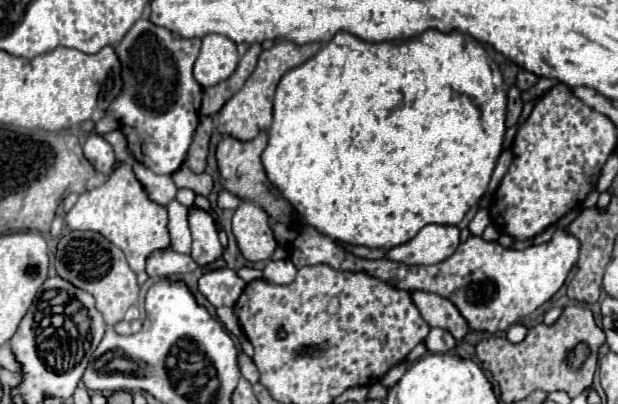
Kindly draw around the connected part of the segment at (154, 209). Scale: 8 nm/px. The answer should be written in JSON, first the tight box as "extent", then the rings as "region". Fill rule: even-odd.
{"extent":[64,130,170,274],"region":[[[118,130],[104,136],[116,152],[116,158],[122,162],[116,172],[112,172],[110,180],[104,186],[98,186],[90,192],[84,192],[78,202],[66,212],[64,222],[68,230],[90,230],[100,232],[106,240],[110,240],[114,246],[118,246],[128,260],[128,266],[140,274],[146,266],[146,258],[152,250],[162,250],[170,246],[168,236],[168,214],[164,206],[154,206],[146,194],[142,194],[142,186],[138,186],[138,180],[134,178],[134,172],[130,166],[134,164],[134,158],[130,158],[130,152],[126,150],[126,138],[118,134]]]}

